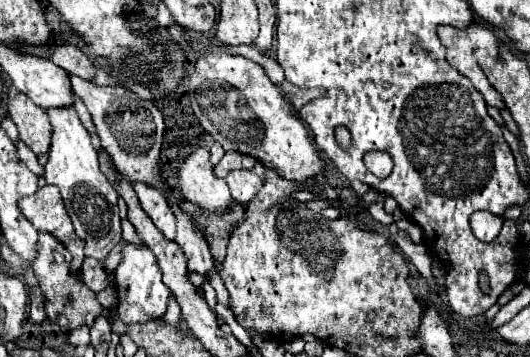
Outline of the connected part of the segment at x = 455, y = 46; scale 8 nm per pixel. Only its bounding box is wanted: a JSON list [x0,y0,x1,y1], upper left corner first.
[438,24,504,110]

